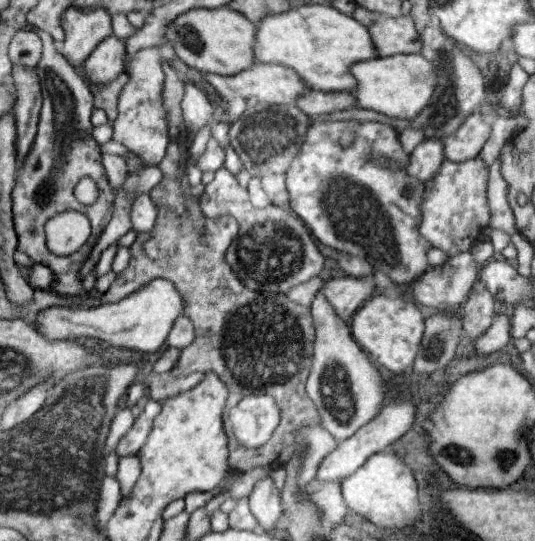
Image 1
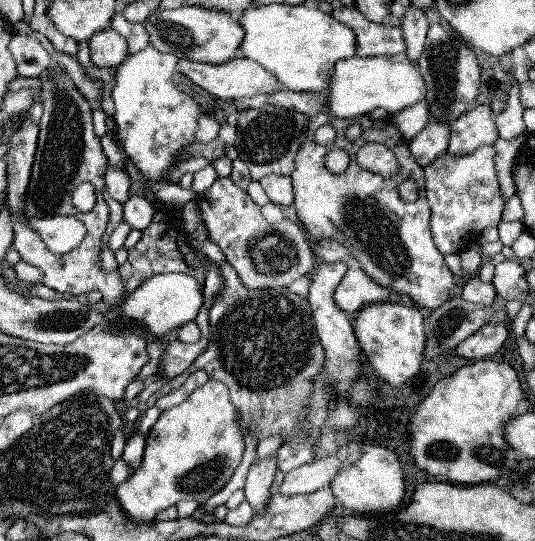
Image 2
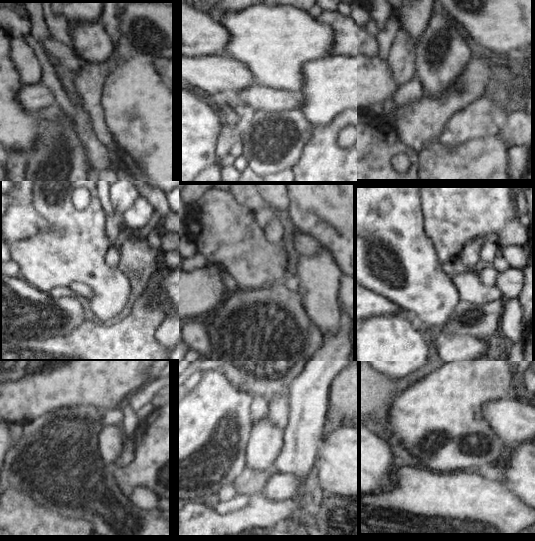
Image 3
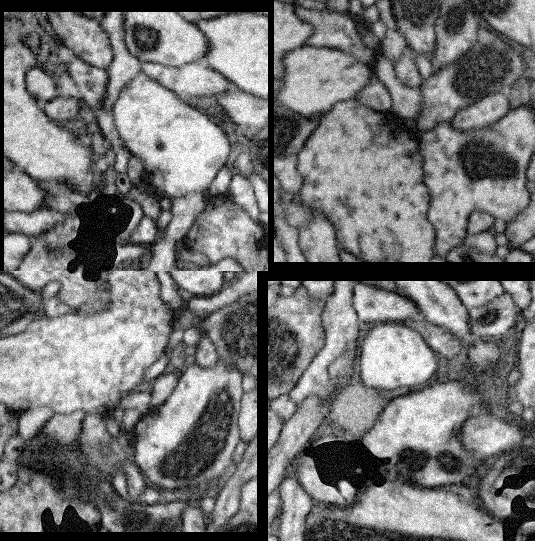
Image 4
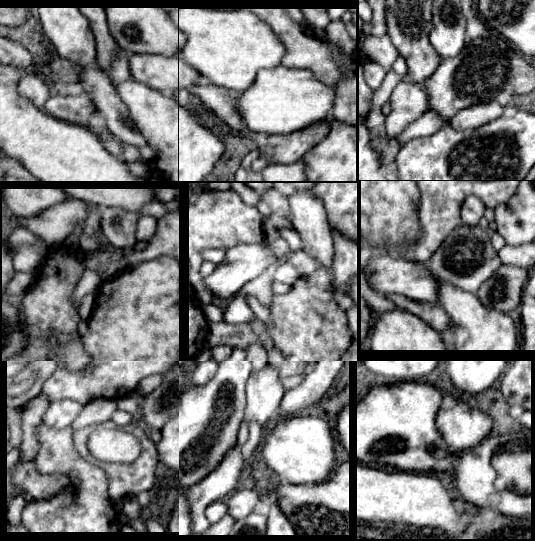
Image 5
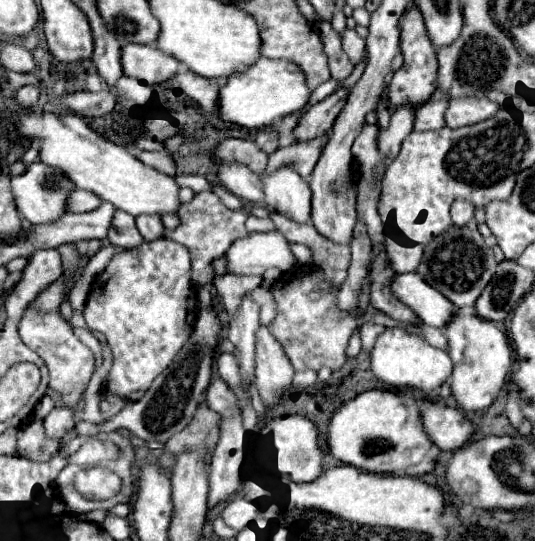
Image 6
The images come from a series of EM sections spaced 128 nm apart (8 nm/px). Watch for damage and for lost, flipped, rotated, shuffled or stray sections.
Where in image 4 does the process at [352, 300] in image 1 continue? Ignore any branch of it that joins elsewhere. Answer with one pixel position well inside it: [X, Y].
[374, 305]

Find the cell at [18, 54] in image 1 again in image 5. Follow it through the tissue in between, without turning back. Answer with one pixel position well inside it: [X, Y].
[36, 90]

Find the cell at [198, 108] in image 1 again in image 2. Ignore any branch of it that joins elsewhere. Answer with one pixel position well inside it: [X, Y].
[209, 128]

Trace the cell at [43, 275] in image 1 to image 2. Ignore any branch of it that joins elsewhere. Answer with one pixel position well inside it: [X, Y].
[27, 273]

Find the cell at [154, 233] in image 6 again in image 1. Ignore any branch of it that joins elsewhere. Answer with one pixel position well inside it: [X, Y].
[144, 212]

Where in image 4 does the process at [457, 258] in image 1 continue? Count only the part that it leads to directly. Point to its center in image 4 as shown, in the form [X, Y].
[478, 222]

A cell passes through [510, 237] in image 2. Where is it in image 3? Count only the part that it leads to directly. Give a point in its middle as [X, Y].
[519, 258]

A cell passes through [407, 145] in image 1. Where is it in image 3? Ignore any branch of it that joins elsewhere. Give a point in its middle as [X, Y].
[410, 93]

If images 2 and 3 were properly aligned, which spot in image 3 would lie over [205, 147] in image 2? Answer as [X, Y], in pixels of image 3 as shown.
[208, 147]

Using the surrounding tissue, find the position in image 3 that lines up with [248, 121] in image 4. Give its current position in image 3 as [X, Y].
[247, 110]

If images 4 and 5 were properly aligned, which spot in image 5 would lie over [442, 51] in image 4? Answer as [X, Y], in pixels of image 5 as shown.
[438, 59]

